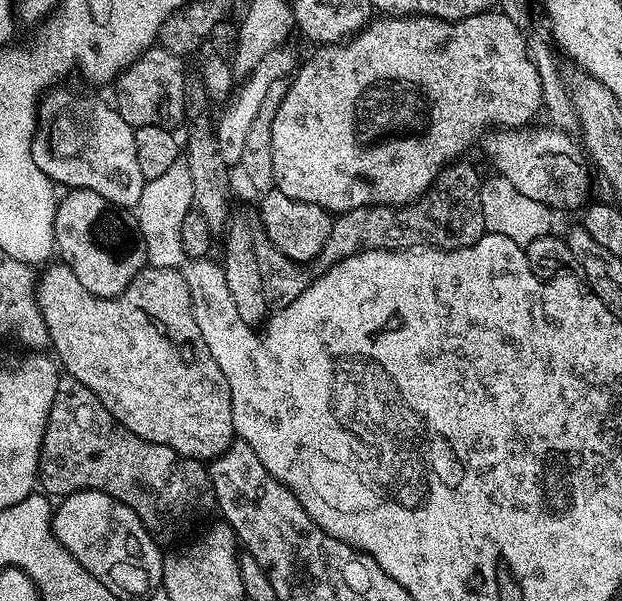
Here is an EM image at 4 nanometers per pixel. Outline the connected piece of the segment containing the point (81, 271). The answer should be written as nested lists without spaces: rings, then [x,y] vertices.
[[[70,189],[57,200],[54,235],[55,252],[58,257],[60,253],[59,260],[68,265],[70,271],[74,271],[78,283],[82,283],[82,287],[86,287],[86,291],[90,291],[95,297],[117,297],[122,291],[126,291],[128,284],[148,265],[146,243],[142,239],[135,212],[102,199],[102,195],[94,191]]]

